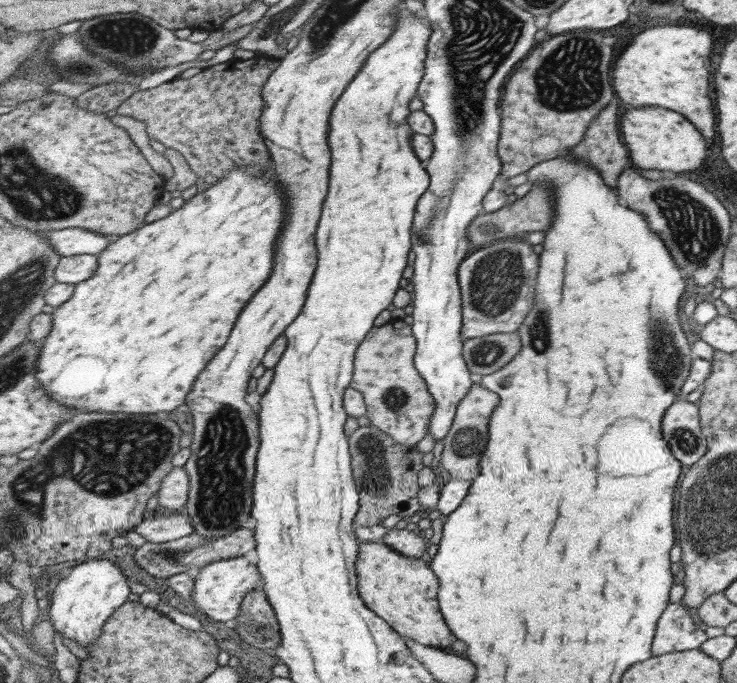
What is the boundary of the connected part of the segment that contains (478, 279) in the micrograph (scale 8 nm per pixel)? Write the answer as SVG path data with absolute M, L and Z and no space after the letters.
M514 238L497 241L470 252L458 270L462 287L463 338L479 338L521 329L533 308L540 270L540 254L535 254L529 243Z

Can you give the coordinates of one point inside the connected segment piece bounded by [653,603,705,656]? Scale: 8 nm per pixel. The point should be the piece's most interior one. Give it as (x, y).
(669, 639)

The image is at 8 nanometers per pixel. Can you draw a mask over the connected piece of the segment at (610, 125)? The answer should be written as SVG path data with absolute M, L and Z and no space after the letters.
M619 104L607 106L607 110L595 118L587 131L587 138L572 149L571 154L580 161L591 163L609 186L618 186L618 178L632 160L621 140Z

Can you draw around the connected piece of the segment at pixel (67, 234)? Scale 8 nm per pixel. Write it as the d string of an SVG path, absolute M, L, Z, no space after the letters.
M70 228L45 233L48 242L63 257L100 255L115 240L113 236L91 232L86 228Z

